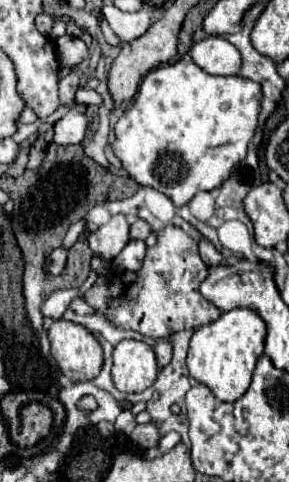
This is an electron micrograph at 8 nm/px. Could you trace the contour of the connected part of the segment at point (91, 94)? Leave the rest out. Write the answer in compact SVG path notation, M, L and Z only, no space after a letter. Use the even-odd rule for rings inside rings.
M79 88L77 96L75 96L77 104L101 104L101 96L95 90L87 90L87 88Z

